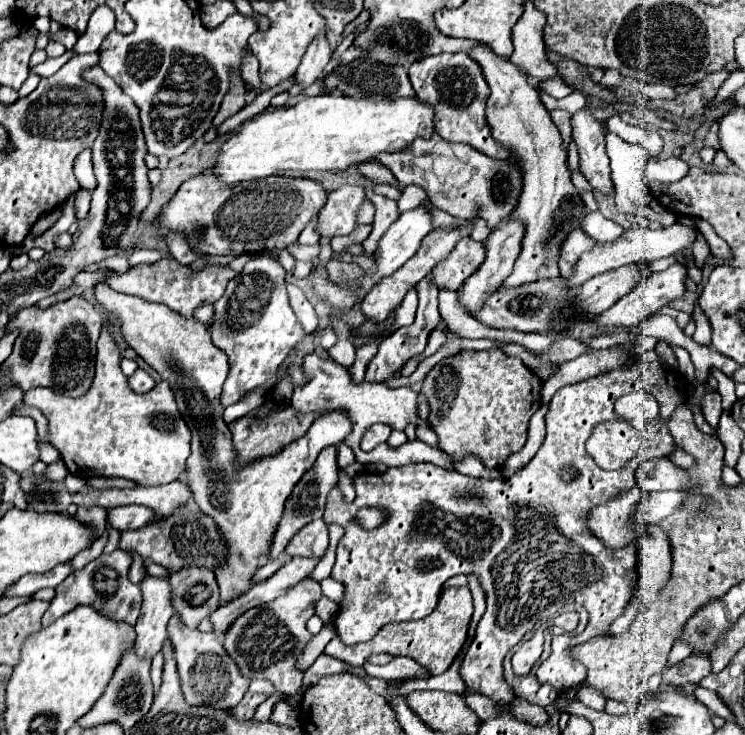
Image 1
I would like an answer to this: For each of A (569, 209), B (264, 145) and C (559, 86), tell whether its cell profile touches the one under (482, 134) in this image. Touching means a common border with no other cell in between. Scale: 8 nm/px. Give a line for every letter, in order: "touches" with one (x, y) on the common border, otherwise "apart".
A: touches (485, 106)
B: touches (431, 107)
C: apart

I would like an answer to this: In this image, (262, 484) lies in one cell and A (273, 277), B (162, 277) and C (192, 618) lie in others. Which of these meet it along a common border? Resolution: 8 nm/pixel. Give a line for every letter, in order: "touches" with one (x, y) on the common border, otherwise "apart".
A: touches (227, 363)
B: touches (148, 301)
C: touches (218, 587)

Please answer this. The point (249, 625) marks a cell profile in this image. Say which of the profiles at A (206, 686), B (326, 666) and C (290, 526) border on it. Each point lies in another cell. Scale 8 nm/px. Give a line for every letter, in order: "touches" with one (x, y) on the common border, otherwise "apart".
A: touches (233, 660)
B: touches (303, 680)
C: apart

